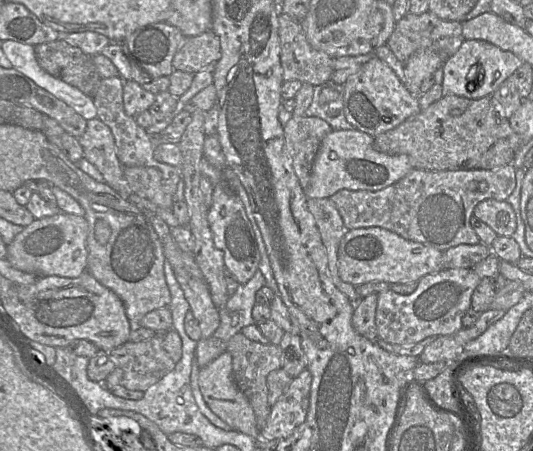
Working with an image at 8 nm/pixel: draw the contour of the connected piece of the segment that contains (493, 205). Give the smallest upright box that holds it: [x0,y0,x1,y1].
[473,199,517,236]

